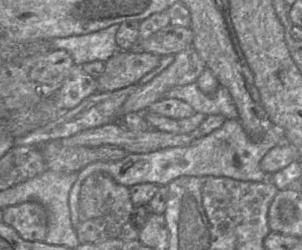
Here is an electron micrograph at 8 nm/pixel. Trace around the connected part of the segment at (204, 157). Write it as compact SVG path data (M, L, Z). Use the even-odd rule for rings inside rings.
M226 119L224 124L211 132L205 137L195 140L191 145L185 147L170 147L151 153L141 154L128 154L120 161L114 162L93 162L85 166L78 172L78 177L73 184L69 193L69 208L72 208L70 212L72 226L76 229L78 226L79 215L79 194L81 185L84 180L91 174L97 172L104 172L109 174L118 184L126 186L128 188L133 185L142 183L153 183L158 186L167 186L171 181L181 176L214 176L214 177L227 177L240 181L253 181L253 182L271 182L272 174L265 173L260 168L260 162L267 152L273 147L285 143L284 130L268 121L268 128L264 134L264 137L259 142L253 142L243 129L239 119Z

